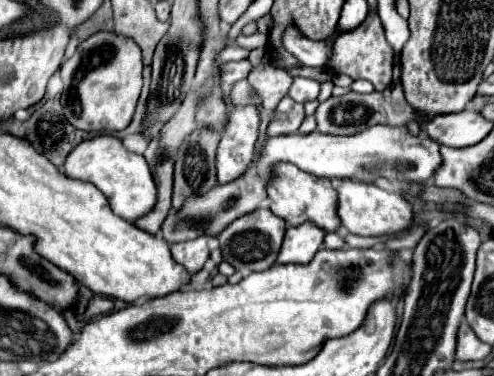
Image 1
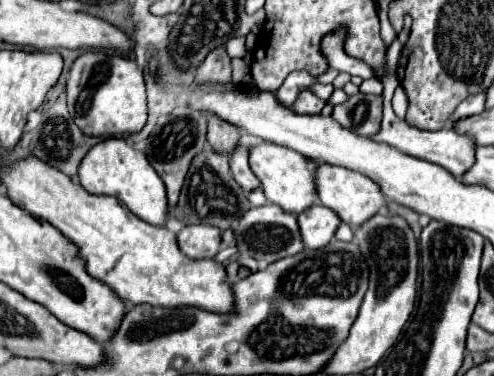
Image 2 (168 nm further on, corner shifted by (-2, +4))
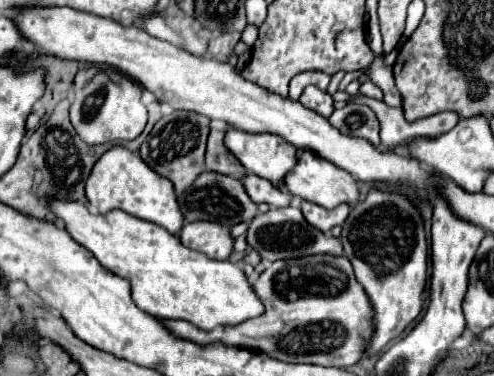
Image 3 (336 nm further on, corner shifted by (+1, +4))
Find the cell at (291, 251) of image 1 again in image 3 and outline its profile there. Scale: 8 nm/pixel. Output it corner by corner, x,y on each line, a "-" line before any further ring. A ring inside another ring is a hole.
303,202
301,204
301,210
303,210
303,216
305,220
319,228
321,232
329,232
333,226
337,224
343,224
347,214
349,214
349,208
347,204
339,204
339,208
333,208
333,210
327,210
323,206
317,206
317,204
311,204
311,202

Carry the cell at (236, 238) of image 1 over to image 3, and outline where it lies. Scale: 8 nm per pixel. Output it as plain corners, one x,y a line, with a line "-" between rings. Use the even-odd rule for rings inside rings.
271,208
265,214
257,214
247,230
247,242
249,248
255,248
263,260
275,262
275,260
287,260
287,258
299,258
299,256
313,256
313,254
331,254
341,256
343,246
339,238
319,232
317,228
311,228
307,220
303,218
299,208

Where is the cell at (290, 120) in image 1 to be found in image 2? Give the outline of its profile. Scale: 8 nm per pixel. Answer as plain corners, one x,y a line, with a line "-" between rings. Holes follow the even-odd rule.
302,90
300,94
298,94
298,100
290,106
290,108
294,108
294,112
298,112
298,114
320,114
320,110
324,108
324,100
320,100
320,98
316,98
310,90

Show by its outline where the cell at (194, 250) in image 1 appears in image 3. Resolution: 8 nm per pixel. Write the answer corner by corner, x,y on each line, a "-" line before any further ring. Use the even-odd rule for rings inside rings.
205,220
189,222
179,232
181,242
197,252
207,254
213,260
227,260
233,254
231,230
221,224
211,224

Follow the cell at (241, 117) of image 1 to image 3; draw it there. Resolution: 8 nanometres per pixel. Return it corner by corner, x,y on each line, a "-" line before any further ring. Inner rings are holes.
247,174
243,184
245,184
245,190
251,196
251,200
257,202
257,204
267,202
267,204
271,204
275,208
285,208
293,200
293,196
289,192
283,192
283,190
275,188
275,184
271,184
265,178
259,178
255,174

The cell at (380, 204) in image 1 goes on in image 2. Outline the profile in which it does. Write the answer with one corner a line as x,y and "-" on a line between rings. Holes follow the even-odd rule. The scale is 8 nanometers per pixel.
320,164
316,172
316,186
318,186
318,198
320,202
334,210
338,218
354,228
358,224
370,220
370,216
376,216
378,212
384,212
388,208
388,200
382,196
382,190
370,180
368,176
362,176
354,170
346,170
342,166
330,166
330,164

